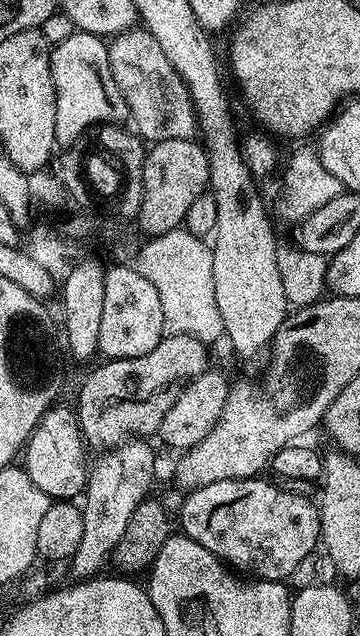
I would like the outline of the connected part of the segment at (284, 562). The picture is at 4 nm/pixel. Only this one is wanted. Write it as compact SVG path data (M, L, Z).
M263 476L237 477L215 481L201 489L193 489L180 505L180 525L185 537L202 543L206 551L220 558L225 565L244 575L266 581L284 581L307 559L320 541L320 510L304 497L279 489Z

